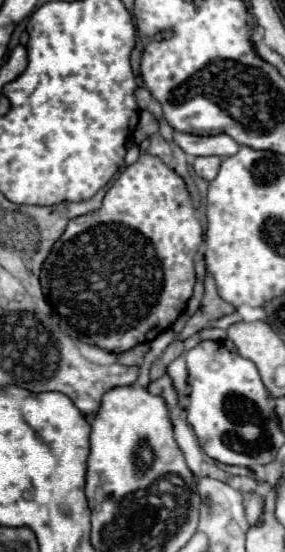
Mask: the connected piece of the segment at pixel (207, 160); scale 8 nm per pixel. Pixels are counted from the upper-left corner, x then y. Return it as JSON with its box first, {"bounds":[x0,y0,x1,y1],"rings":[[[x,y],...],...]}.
{"bounds":[193,156,221,180],"rings":[[[199,156],[193,162],[195,172],[205,180],[213,180],[217,176],[217,172],[219,172],[219,166],[221,166],[221,158],[219,156]]]}

